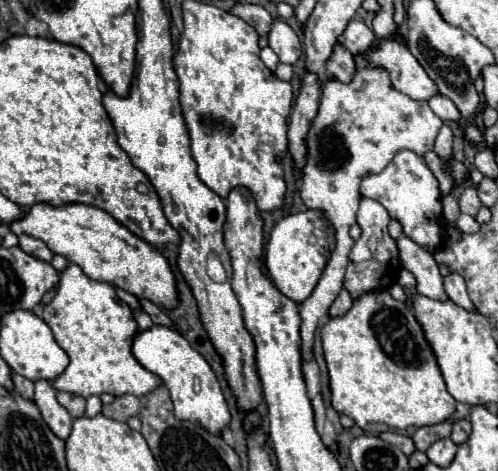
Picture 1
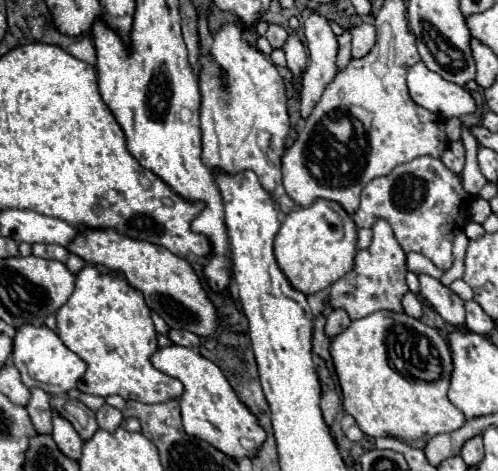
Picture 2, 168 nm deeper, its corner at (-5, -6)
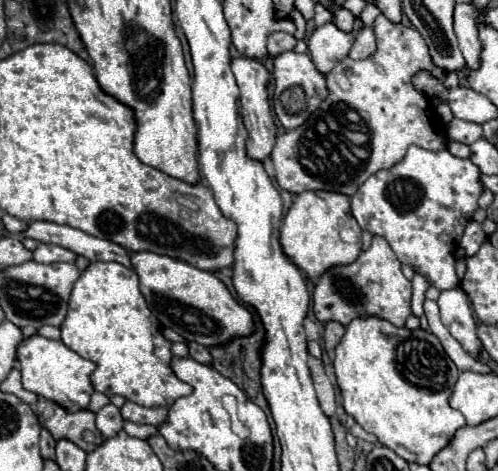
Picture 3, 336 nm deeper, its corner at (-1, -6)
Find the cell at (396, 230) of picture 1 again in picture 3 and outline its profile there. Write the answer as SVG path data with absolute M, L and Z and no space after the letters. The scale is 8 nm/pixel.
M442 290L438 298L440 318L448 332L464 346L464 350L472 356L480 350L480 340L476 336L476 322L468 304L468 296L464 290Z

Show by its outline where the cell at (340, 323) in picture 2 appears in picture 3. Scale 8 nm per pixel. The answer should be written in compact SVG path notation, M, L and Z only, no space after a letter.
M326 322L326 328L324 328L324 348L330 352L336 348L336 344L342 340L344 336L344 326L340 322Z

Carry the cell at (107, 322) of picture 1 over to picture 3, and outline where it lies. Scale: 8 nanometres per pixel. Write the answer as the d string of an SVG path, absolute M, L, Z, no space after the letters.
M92 262L76 280L70 300L68 300L68 314L60 326L62 342L96 364L96 370L90 376L90 382L96 392L106 396L120 394L130 402L142 406L172 406L178 398L188 396L192 386L178 380L170 368L172 352L170 342L160 332L160 322L152 316L146 306L144 296L138 290L138 276L134 270L118 264L118 262Z

